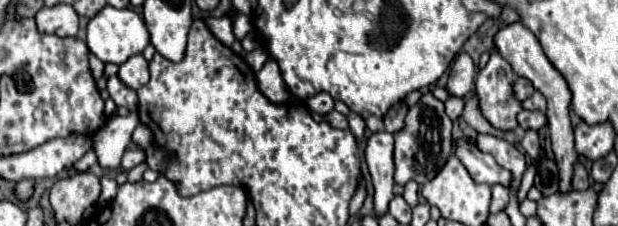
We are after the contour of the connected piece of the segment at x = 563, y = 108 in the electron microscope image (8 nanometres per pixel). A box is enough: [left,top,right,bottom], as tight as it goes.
[496,22,576,194]

